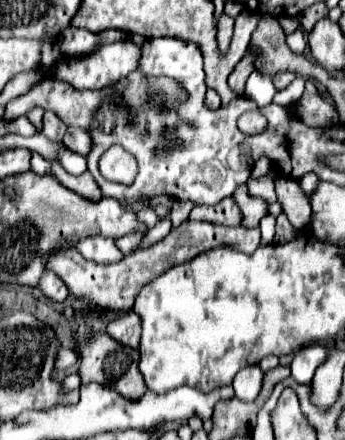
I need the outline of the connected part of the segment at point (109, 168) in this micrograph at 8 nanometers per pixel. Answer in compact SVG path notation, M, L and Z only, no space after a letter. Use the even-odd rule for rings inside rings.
M113 144L99 158L99 172L107 180L123 182L125 186L131 186L133 178L137 176L137 162L119 144Z

